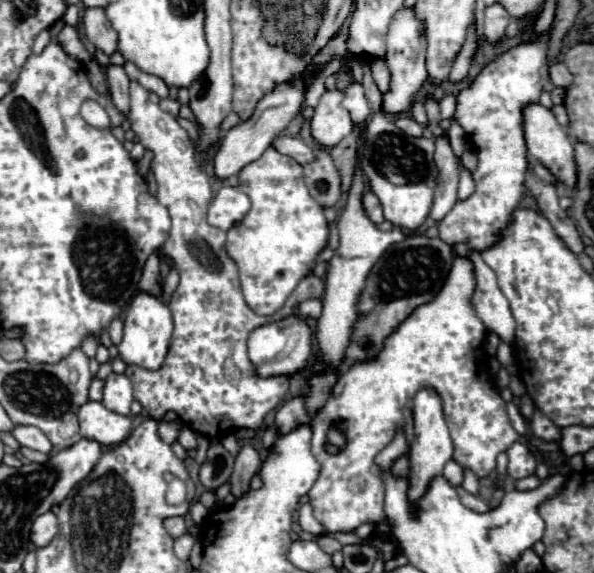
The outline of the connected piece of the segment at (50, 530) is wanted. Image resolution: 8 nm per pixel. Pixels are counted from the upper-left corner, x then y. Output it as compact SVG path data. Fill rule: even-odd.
M47 512L47 514L41 514L39 518L35 518L33 526L31 526L31 542L37 546L37 548L43 548L47 546L55 534L59 532L59 526L57 526L57 516L53 512Z

